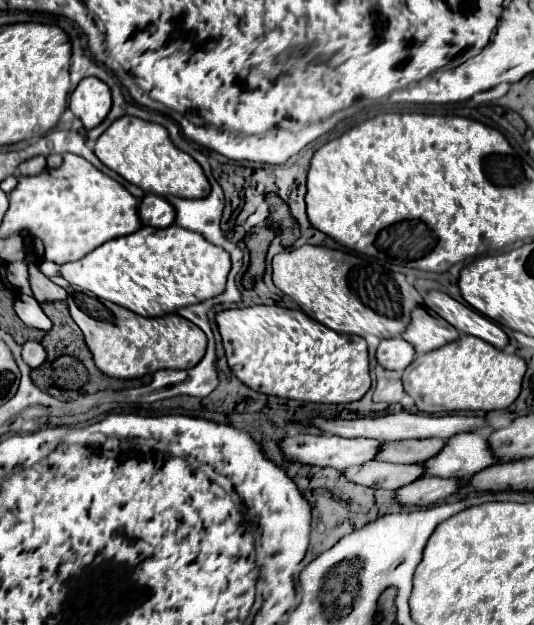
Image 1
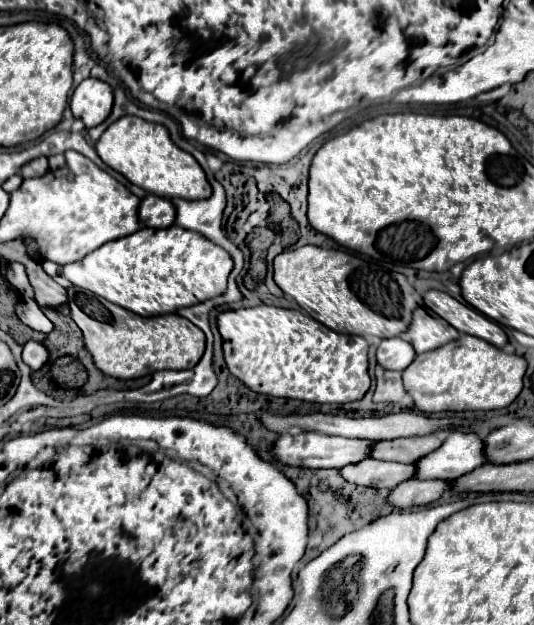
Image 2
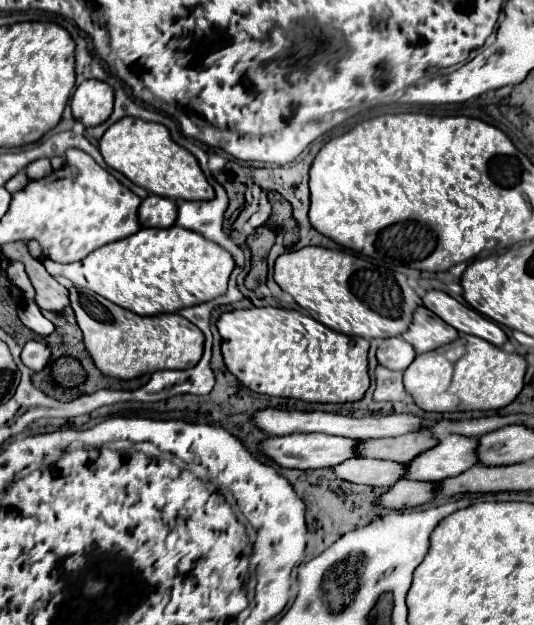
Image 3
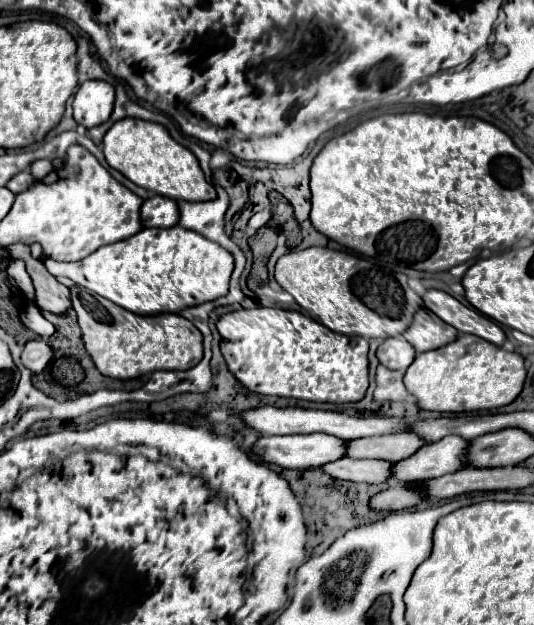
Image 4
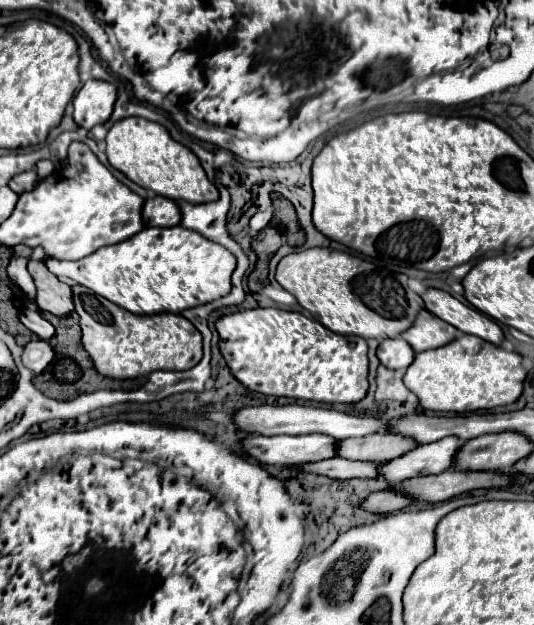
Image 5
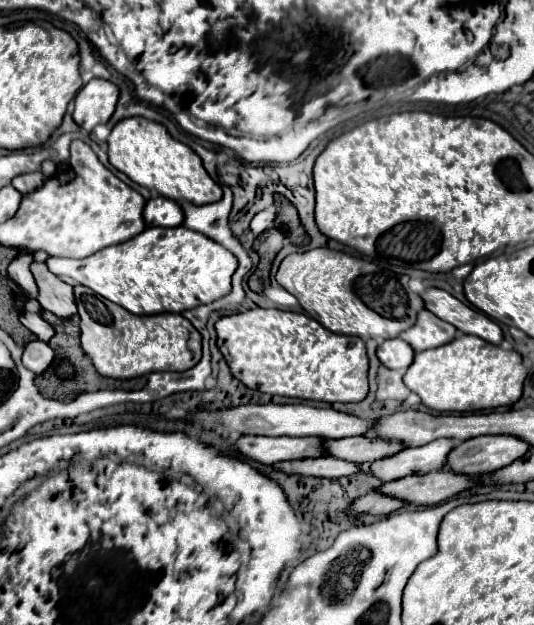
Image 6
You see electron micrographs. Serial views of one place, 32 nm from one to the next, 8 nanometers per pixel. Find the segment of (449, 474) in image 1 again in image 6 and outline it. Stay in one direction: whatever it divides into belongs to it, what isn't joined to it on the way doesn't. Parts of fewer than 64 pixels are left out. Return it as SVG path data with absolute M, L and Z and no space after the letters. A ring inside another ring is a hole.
M434 440L420 448L404 448L392 456L374 460L370 464L370 474L382 482L398 480L410 474L424 474L432 470L442 470L448 452L452 450L450 440Z

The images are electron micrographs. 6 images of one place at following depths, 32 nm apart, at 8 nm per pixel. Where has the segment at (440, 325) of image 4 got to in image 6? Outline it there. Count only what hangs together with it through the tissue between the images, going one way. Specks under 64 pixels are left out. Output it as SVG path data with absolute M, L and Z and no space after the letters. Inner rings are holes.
M422 310L418 314L418 322L402 332L402 338L412 346L414 352L444 346L454 340L454 336L456 328L452 328L452 324L444 324L444 320L436 320L436 316L432 316L428 310Z

